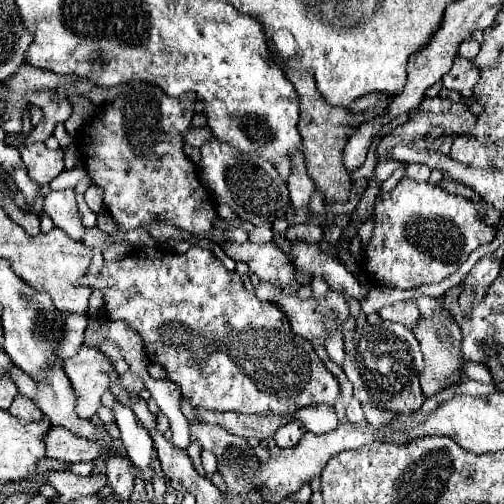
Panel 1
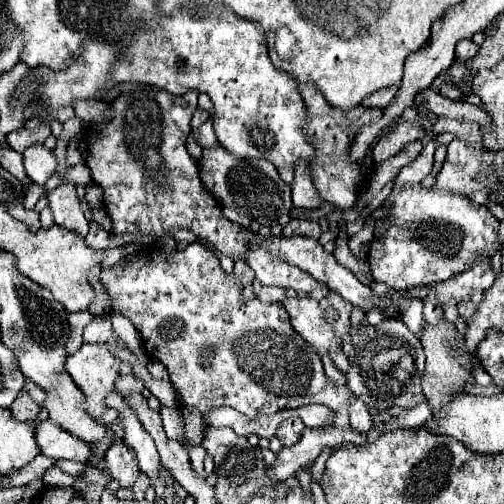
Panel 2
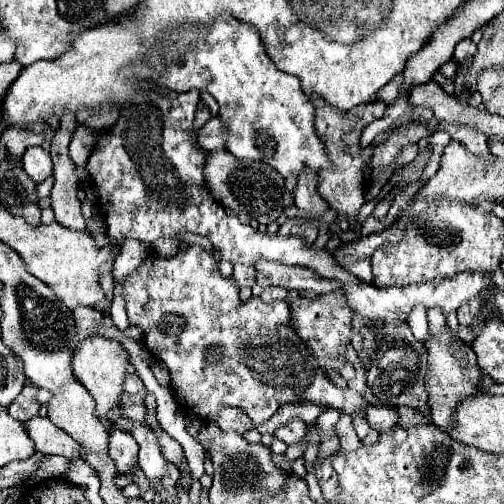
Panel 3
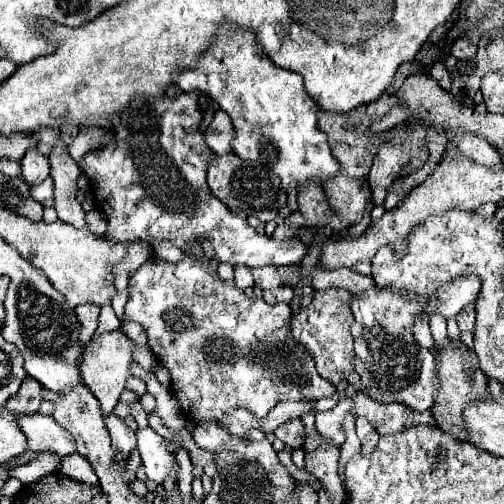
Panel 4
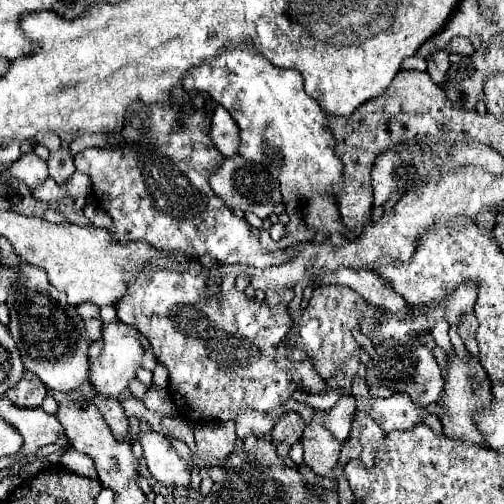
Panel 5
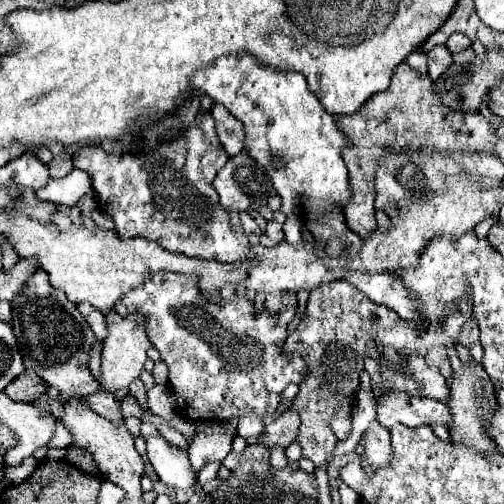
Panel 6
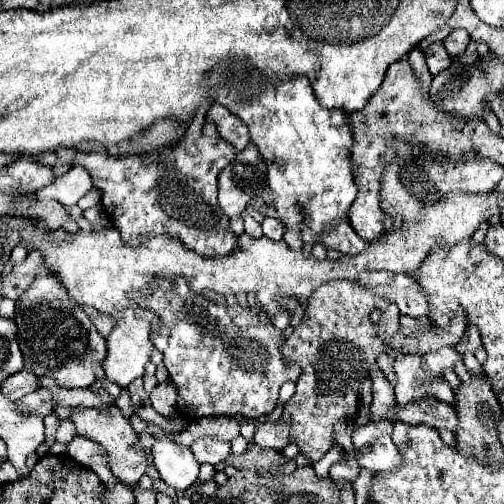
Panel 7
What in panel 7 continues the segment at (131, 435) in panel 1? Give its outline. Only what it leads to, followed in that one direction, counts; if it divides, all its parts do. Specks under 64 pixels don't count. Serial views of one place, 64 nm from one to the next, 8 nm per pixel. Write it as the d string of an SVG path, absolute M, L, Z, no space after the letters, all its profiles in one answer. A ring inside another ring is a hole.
M156 438L150 452L160 478L176 490L186 490L198 480L200 466L196 466L196 460L188 446Z

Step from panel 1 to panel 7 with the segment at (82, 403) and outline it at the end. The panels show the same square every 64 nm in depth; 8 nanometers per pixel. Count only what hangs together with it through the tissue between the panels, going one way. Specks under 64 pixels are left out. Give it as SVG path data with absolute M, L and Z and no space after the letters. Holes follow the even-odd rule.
M132 308L124 310L116 318L116 326L112 328L110 336L106 338L108 354L102 362L102 368L110 382L118 384L120 388L126 388L132 380L136 380L144 374L144 364L146 364L146 360L150 360L150 352L154 350L154 344L150 342L150 330L152 330L154 322L156 322L156 316L150 310L132 310Z

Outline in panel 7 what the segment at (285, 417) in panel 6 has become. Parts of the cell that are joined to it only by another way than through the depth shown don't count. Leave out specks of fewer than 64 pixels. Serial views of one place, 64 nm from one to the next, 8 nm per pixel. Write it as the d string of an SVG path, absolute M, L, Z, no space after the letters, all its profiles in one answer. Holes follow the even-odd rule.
M262 422L254 434L254 442L260 448L274 448L280 452L286 444L290 444L290 432L292 422Z

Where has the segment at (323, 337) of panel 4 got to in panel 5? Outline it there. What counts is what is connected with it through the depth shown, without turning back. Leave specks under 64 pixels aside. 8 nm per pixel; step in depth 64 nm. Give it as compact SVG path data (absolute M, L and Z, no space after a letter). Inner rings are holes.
M316 286L310 304L306 306L306 310L298 320L298 326L290 330L290 342L308 354L320 378L326 380L328 392L336 390L340 394L346 394L352 386L352 380L360 364L360 358L356 354L358 350L356 340L352 336L354 326L358 326L358 316L356 316L358 300L360 296L356 296L356 292L352 292L350 288Z

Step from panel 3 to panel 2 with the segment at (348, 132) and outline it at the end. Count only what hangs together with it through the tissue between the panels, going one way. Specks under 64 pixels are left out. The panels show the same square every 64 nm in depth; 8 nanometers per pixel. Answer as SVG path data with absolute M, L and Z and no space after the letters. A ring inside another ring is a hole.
M298 82L298 92L308 108L304 130L316 150L314 160L310 162L310 174L312 174L314 186L326 202L330 202L342 210L350 210L356 206L356 196L358 196L358 186L360 186L362 176L358 176L360 164L352 164L348 160L348 148L350 148L350 142L354 140L356 132L364 124L378 120L382 116L382 112L380 110L366 110L362 106L356 106L352 112L332 108L314 84L310 84L310 82L306 82L306 84Z

